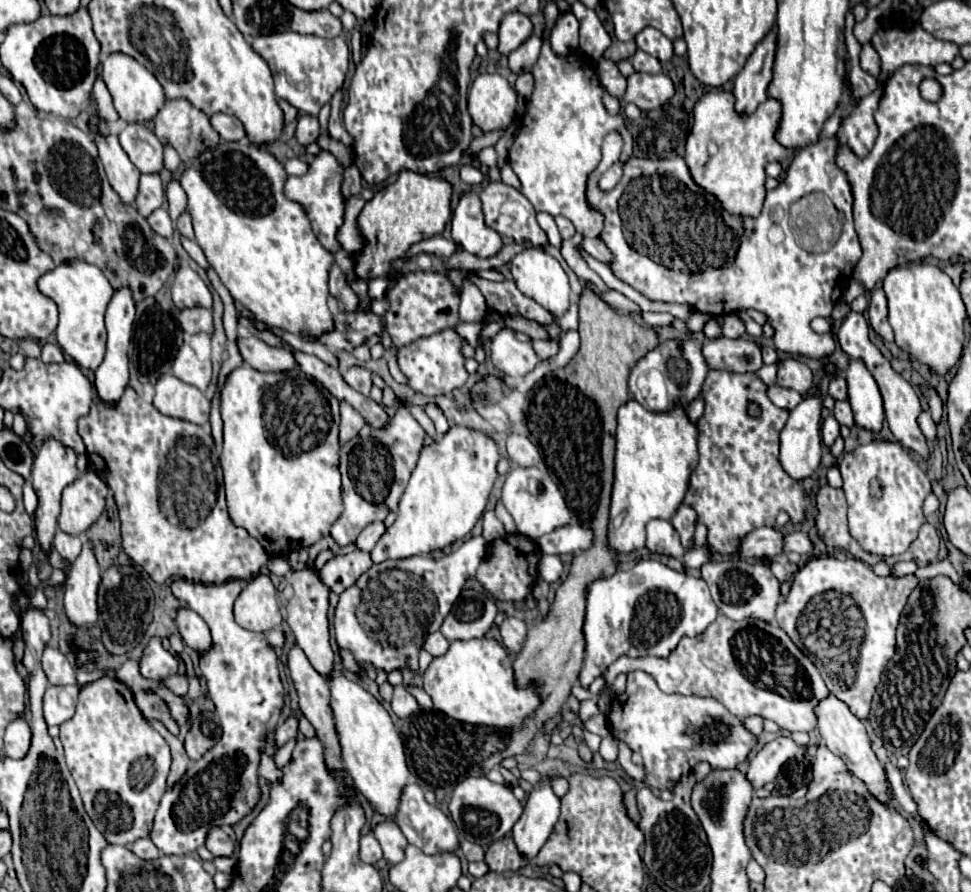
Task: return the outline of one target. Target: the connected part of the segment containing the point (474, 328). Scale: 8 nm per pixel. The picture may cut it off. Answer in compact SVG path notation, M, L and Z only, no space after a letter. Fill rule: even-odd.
M478 321L478 323L458 323L458 325L454 327L454 331L456 331L458 335L462 335L464 339L468 339L468 343L470 343L472 347L476 347L476 345L478 345L478 333L480 333L482 325L484 325L484 321Z

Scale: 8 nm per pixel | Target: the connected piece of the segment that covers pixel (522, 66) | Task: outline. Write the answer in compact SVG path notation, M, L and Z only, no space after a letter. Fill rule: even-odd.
M532 35L526 43L522 43L516 51L512 51L508 55L508 67L512 73L522 75L524 71L530 71L532 65L536 63L538 55L540 55L540 47L542 47L542 39Z

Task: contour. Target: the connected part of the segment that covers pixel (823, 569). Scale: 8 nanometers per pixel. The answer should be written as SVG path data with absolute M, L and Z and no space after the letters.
M818 557L808 561L794 577L792 589L788 597L776 609L776 621L788 633L788 637L808 651L804 643L808 643L808 635L816 631L816 623L832 611L832 595L844 595L844 603L852 607L852 611L860 611L860 655L856 655L856 675L852 675L852 683L836 683L836 679L828 679L832 683L832 693L848 703L852 713L858 719L866 719L870 713L870 703L880 683L882 671L886 663L892 659L896 651L896 627L902 615L902 609L908 601L908 595L918 585L914 575L906 577L878 577L866 563L860 559L846 559L838 561L834 557Z

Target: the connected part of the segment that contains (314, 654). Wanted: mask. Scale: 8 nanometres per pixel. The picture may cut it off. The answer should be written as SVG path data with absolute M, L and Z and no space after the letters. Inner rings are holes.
M302 569L302 571L294 571L292 579L284 579L278 587L280 593L280 603L288 609L288 625L292 627L294 635L296 635L296 643L298 647L304 651L304 655L308 657L308 661L312 663L312 667L322 675L322 677L330 677L332 669L334 669L334 653L330 647L330 631L328 631L328 587L324 587L316 575L316 571ZM286 585L292 585L292 597L288 597L284 601L282 589Z

